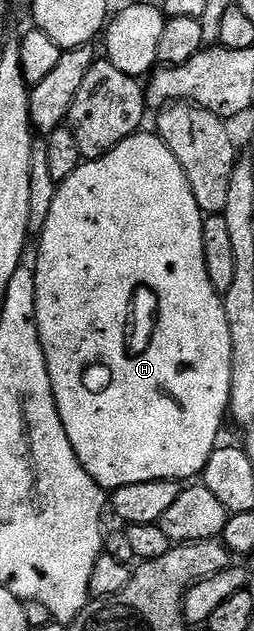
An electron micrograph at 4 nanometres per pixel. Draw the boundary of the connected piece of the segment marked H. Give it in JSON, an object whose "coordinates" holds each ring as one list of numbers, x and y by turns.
{"coordinates":[[145,131,134,132,119,142,115,150,103,154,103,158,84,161,71,178,57,185,51,214,47,214,47,222,39,234,38,240,41,241,37,244,37,264,33,273,37,329,63,430,67,430,67,438,71,438,71,446,83,470,87,470,95,483,106,490,131,486,135,482,189,482,200,477,214,448,218,447,217,435,221,432,221,423,227,420,231,394,231,329,227,327,222,293,211,286,203,258,203,213,195,202,195,194,191,194,179,158,171,154,160,136]]}

